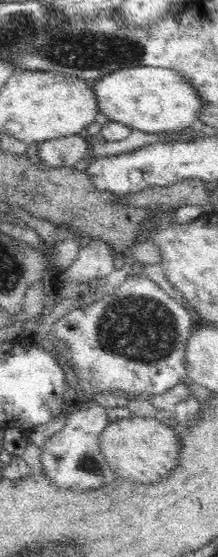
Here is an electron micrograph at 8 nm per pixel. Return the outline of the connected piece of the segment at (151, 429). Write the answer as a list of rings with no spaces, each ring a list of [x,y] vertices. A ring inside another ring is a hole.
[[[137,415],[108,423],[99,437],[99,447],[111,470],[119,477],[135,483],[156,483],[167,476],[181,458],[181,440],[175,428],[156,419]]]

